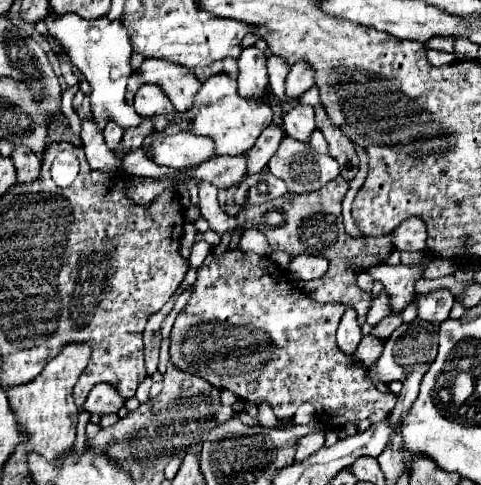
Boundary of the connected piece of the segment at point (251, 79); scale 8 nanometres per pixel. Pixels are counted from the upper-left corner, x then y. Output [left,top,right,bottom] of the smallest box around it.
[237,48,269,98]

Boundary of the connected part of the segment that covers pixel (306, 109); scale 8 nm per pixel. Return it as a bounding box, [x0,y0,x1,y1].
[283,106,315,142]

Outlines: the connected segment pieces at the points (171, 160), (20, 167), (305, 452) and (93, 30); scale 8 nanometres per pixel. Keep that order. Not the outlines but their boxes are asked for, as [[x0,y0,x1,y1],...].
[[145,132,213,168],[13,146,41,184],[295,432,325,462],[45,14,141,132]]

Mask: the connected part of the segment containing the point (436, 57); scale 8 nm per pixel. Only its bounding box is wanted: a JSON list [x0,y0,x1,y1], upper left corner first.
[426,45,457,67]

